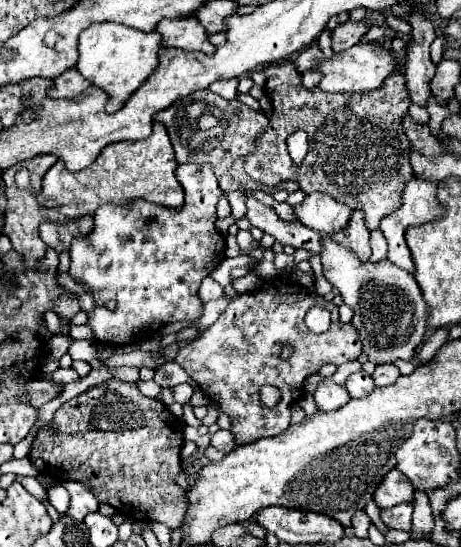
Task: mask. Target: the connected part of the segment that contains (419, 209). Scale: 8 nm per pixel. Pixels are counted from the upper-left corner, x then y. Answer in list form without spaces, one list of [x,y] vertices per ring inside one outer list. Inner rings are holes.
[[[412,178],[404,192],[404,204],[400,210],[380,222],[380,230],[388,240],[388,260],[402,270],[414,274],[414,262],[408,252],[404,230],[412,224],[424,224],[432,218],[440,218],[444,212],[436,200],[436,184]]]

